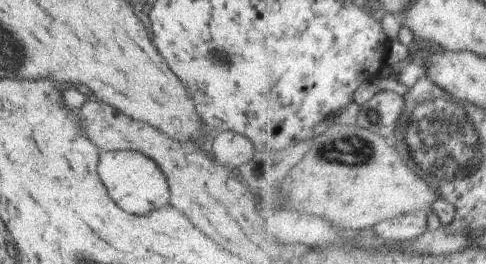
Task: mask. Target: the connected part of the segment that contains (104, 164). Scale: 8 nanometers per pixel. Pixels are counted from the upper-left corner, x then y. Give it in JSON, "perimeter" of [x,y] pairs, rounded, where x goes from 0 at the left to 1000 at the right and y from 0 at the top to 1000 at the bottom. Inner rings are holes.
{"perimeter":[[[233,568],[230,576],[204,572],[202,648],[212,708],[220,716],[224,746],[237,777],[261,807],[307,807],[311,792],[335,784],[344,769],[342,678],[333,648],[311,598],[278,568]]]}

